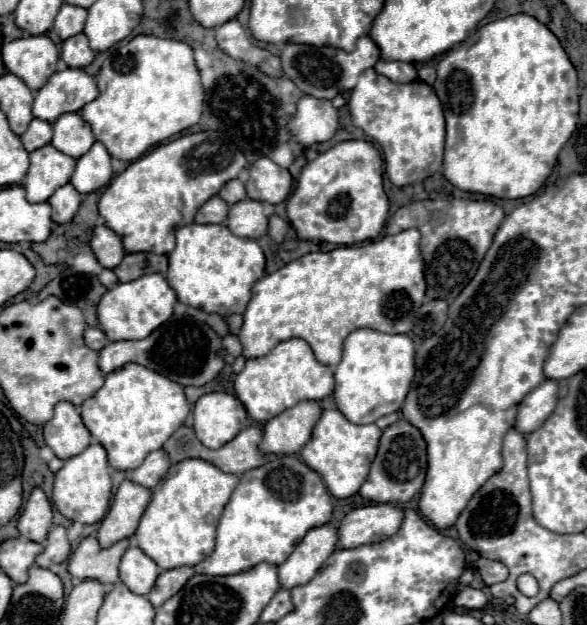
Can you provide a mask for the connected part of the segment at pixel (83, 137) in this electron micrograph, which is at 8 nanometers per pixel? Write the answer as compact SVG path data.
M64 113L60 121L52 123L52 129L54 129L52 145L64 155L70 155L74 159L88 153L88 149L96 141L90 131L90 125L80 117L80 113Z

